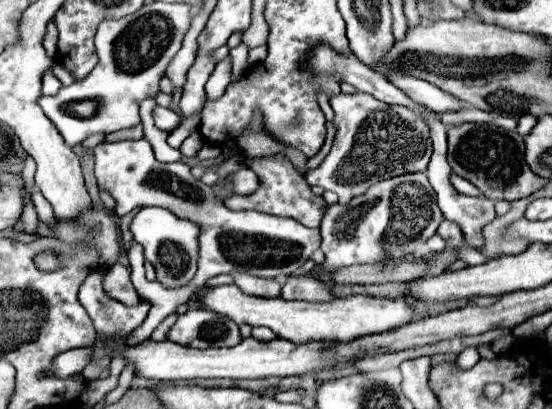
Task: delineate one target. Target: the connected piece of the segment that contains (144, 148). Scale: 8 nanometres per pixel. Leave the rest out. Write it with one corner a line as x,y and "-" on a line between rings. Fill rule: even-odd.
146,139
138,141
118,141
118,143
100,143
94,149
96,157
96,179
102,189
106,189
114,201
114,213
118,217
130,213
136,207
164,207
170,209
174,215
182,219
190,219
200,225
200,259
198,259
198,271
194,279
180,289
168,289
160,283
150,283
144,277
144,250
133,240
128,253
130,261
130,273
132,283
142,299
146,299
152,307
148,311
146,321
132,333
130,341
142,341
152,335
152,331
172,313
176,313
176,307
186,303
194,289
202,287
208,279
222,275
222,273
234,273
234,271
246,271
254,277
288,277
294,275
308,257
320,247
320,231
302,227
302,223
286,217
266,215
258,211
232,211
224,203
214,199
212,187
204,185
202,181
194,179
190,173
190,165
186,163
160,163
154,159
152,147

